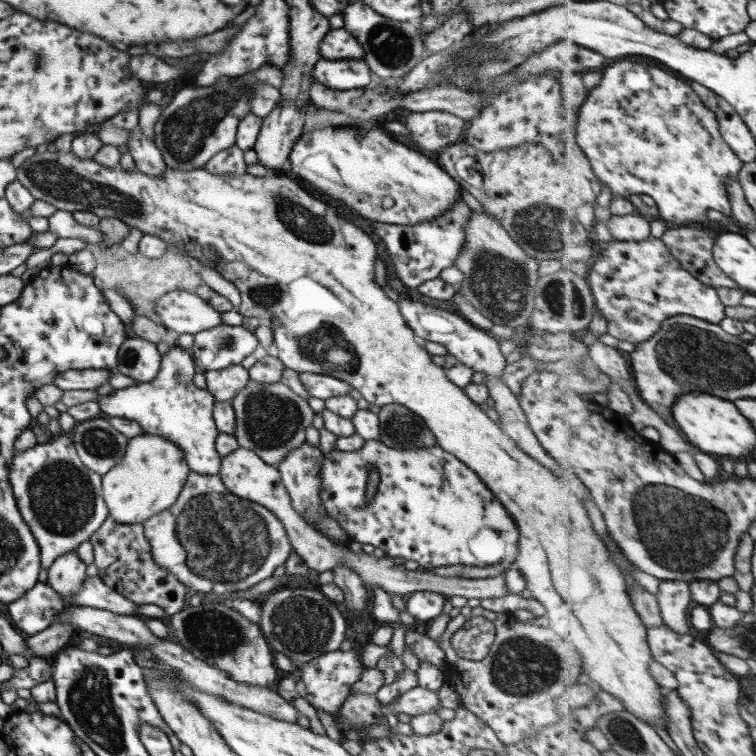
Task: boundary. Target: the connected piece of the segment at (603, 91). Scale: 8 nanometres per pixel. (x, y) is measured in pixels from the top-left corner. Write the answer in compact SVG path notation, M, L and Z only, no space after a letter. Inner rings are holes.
M618 62L612 68L606 70L606 74L602 76L604 80L600 82L600 76L596 82L590 82L590 94L579 112L579 120L577 125L577 142L578 158L580 160L588 160L595 168L599 180L604 186L611 188L615 197L629 197L634 194L648 194L655 199L657 207L660 211L660 219L670 222L674 227L692 227L703 226L704 222L708 222L708 210L719 210L724 215L734 215L735 208L732 204L731 193L728 192L729 180L738 179L741 176L745 162L740 158L735 149L725 139L723 134L723 125L720 124L719 117L716 112L708 108L707 103L700 96L700 93L692 87L687 80L681 76L672 76L670 72L666 72L664 68L656 66L656 68L646 68L642 64L634 64L634 62Z

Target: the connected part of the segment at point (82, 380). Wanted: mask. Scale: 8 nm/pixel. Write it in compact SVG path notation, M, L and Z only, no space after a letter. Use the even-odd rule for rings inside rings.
M68 369L60 372L55 376L53 384L61 391L68 390L90 390L99 388L102 384L107 384L110 373L114 370L102 369L84 369L77 371L76 369Z

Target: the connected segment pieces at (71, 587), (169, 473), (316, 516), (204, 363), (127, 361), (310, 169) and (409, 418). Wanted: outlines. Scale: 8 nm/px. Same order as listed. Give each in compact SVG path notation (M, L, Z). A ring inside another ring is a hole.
M77 550L56 558L47 571L48 584L62 595L66 605L70 604L70 597L82 587L87 576L86 564L80 559Z
M145 433L128 439L124 457L101 476L102 496L108 515L117 524L143 524L176 502L190 471L181 449L175 443Z
M304 442L296 451L290 452L289 456L279 465L278 470L282 483L286 487L290 499L292 499L292 507L300 514L310 526L313 526L319 533L326 535L334 542L349 542L350 536L334 521L327 516L322 498L320 498L320 489L324 487L322 478L320 478L320 469L323 462L322 450L319 447L310 446Z
M222 323L194 334L194 344L190 352L198 371L205 372L240 365L244 357L252 354L258 345L254 332L240 325Z
M130 335L117 354L116 372L131 377L138 384L154 381L160 372L162 356L150 340Z
M324 125L302 132L294 141L289 162L299 183L313 186L311 190L346 204L376 224L425 223L444 215L461 197L462 187L448 172L382 127L364 134L356 125Z
M387 405L377 414L379 440L395 450L432 448L437 441L425 423L416 414L401 405Z

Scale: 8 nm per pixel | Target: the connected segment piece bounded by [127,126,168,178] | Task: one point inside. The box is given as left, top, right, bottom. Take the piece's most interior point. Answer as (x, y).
(147, 156)

